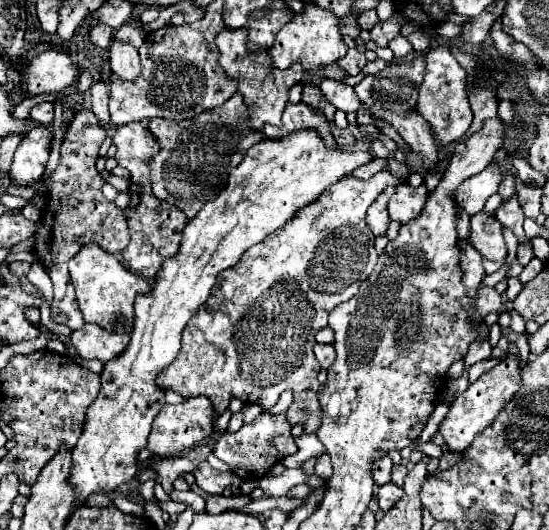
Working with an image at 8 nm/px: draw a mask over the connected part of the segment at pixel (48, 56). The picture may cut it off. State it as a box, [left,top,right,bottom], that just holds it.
[27,50,79,96]

